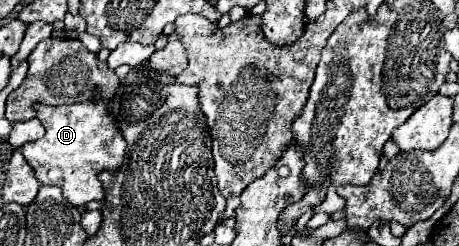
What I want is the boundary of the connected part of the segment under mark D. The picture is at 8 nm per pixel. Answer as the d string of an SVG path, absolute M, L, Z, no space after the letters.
M98 99L62 107L36 105L36 117L44 125L46 135L20 147L28 165L34 167L36 179L42 185L58 185L66 201L74 207L84 207L88 201L102 199L104 187L98 173L104 169L116 171L126 151L126 141L108 113L108 103Z

